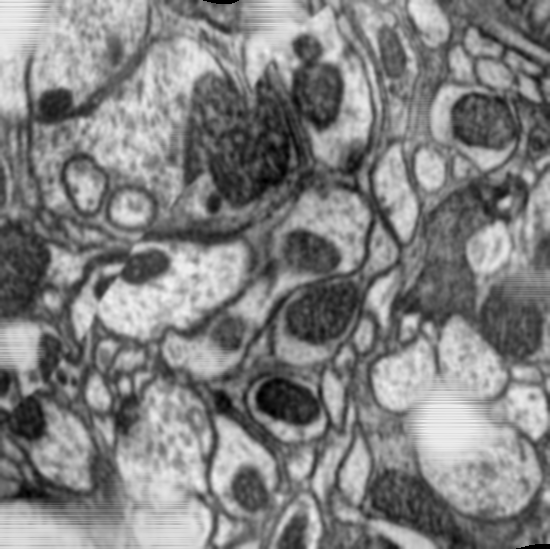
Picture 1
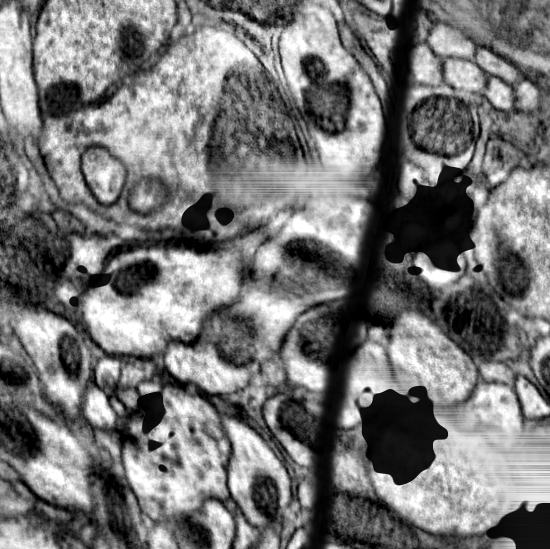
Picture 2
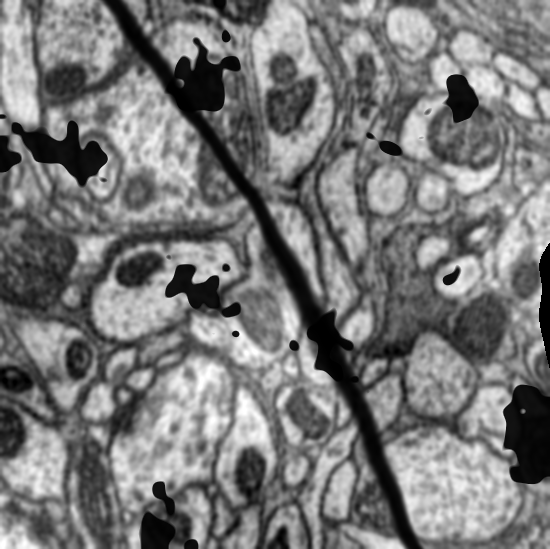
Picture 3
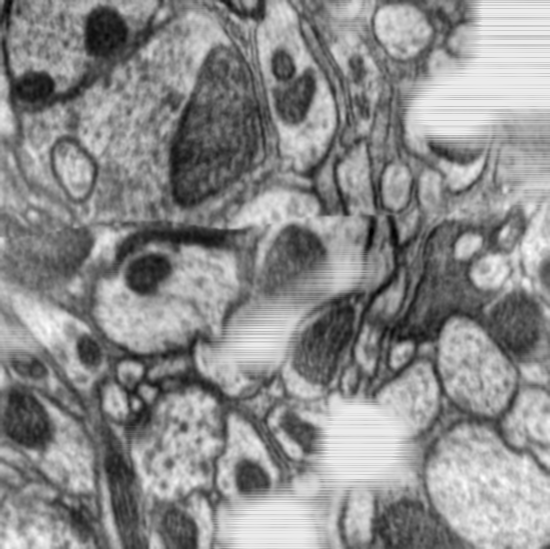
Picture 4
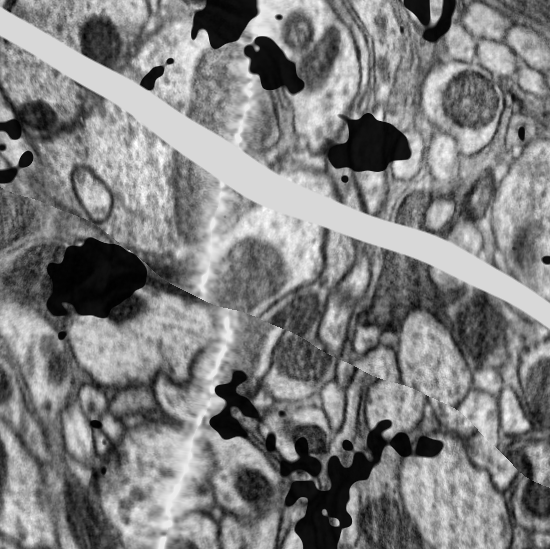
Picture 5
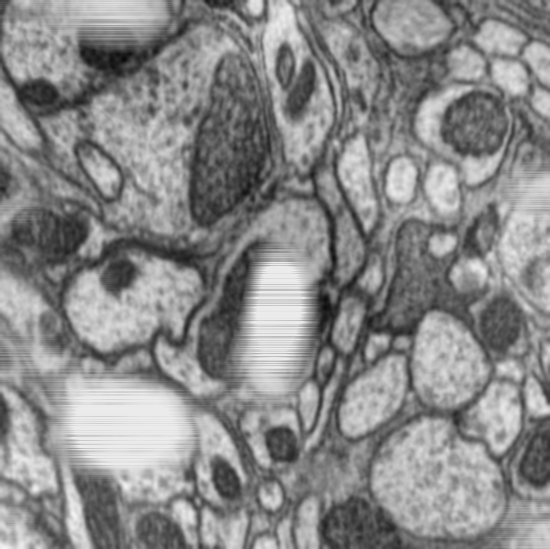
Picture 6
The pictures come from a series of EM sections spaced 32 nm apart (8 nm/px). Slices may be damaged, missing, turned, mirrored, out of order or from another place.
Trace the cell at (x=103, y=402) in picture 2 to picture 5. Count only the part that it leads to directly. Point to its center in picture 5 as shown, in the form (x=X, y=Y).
(x=78, y=438)

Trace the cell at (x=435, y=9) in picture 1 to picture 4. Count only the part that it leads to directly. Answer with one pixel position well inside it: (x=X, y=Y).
(x=405, y=32)

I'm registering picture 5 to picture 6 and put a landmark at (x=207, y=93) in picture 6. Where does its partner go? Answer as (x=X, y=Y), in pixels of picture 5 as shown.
(x=190, y=86)

